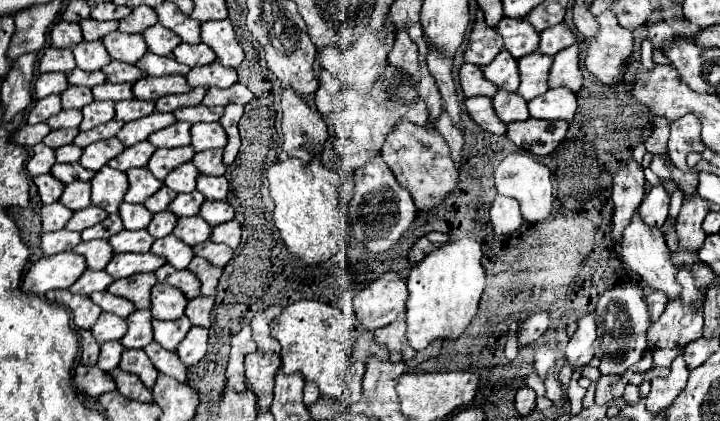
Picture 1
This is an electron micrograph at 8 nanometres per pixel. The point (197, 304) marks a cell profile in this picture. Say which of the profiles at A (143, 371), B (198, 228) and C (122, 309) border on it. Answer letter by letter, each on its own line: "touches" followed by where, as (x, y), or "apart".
A: apart
B: apart
C: apart

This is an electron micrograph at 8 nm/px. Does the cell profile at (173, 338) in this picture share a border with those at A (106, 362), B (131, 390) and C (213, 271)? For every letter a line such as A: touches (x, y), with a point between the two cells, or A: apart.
A: apart
B: apart
C: apart

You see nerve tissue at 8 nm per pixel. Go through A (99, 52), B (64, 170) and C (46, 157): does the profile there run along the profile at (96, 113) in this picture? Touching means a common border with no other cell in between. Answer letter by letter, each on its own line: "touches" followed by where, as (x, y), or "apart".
A: apart
B: apart
C: apart

